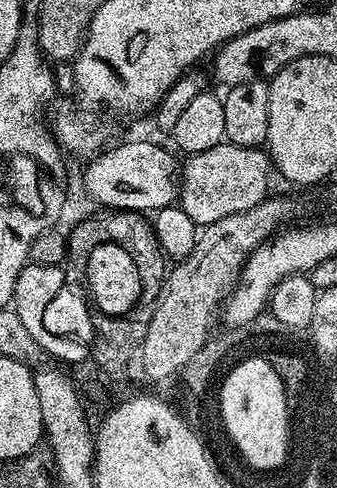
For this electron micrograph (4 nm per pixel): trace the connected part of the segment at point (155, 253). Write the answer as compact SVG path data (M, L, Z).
M101 207L100 212L92 212L85 220L80 220L72 228L72 233L67 233L66 239L68 241L68 253L63 262L64 278L69 285L76 284L85 279L86 276L86 262L90 258L90 250L94 250L94 246L99 244L117 244L122 246L130 254L130 258L134 258L134 266L138 266L138 274L142 282L142 296L145 301L155 301L156 296L160 293L160 288L164 284L164 277L166 275L166 257L164 251L160 248L160 243L156 237L156 230L153 221L149 219L143 212L132 212L128 208L105 208Z

